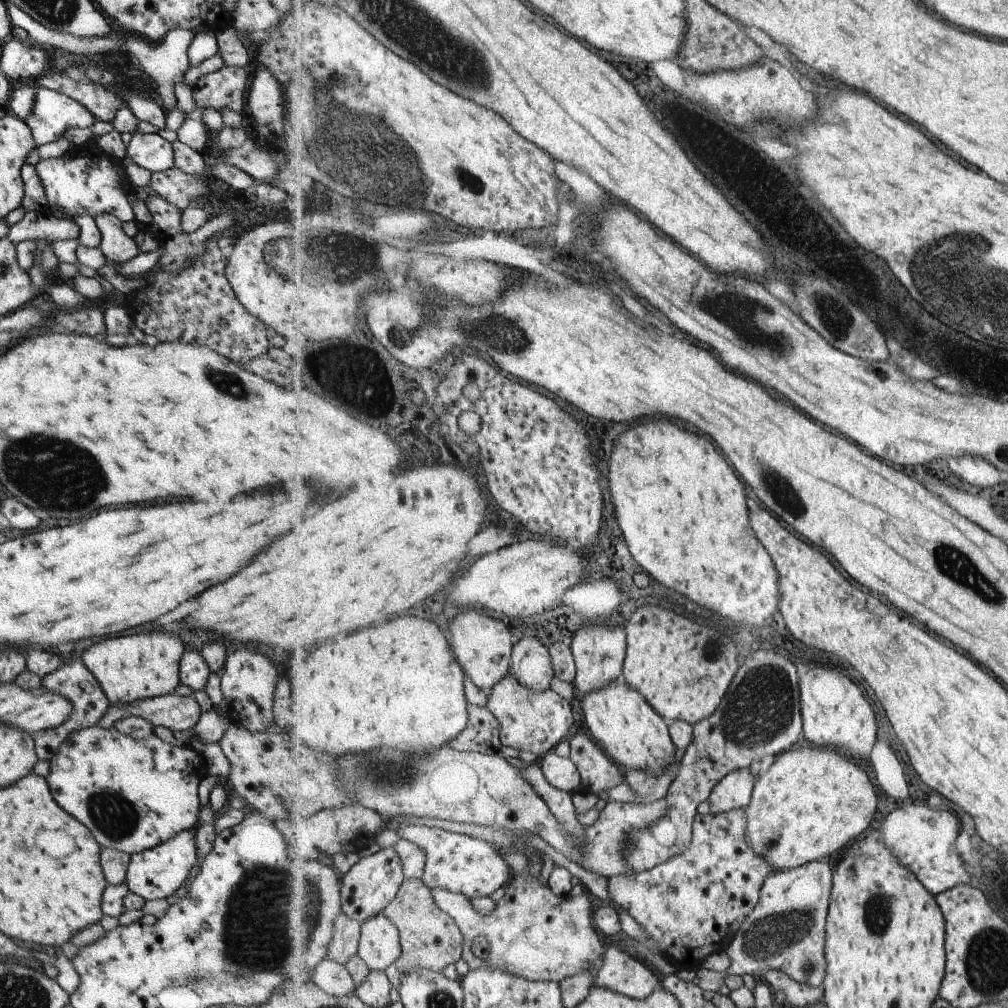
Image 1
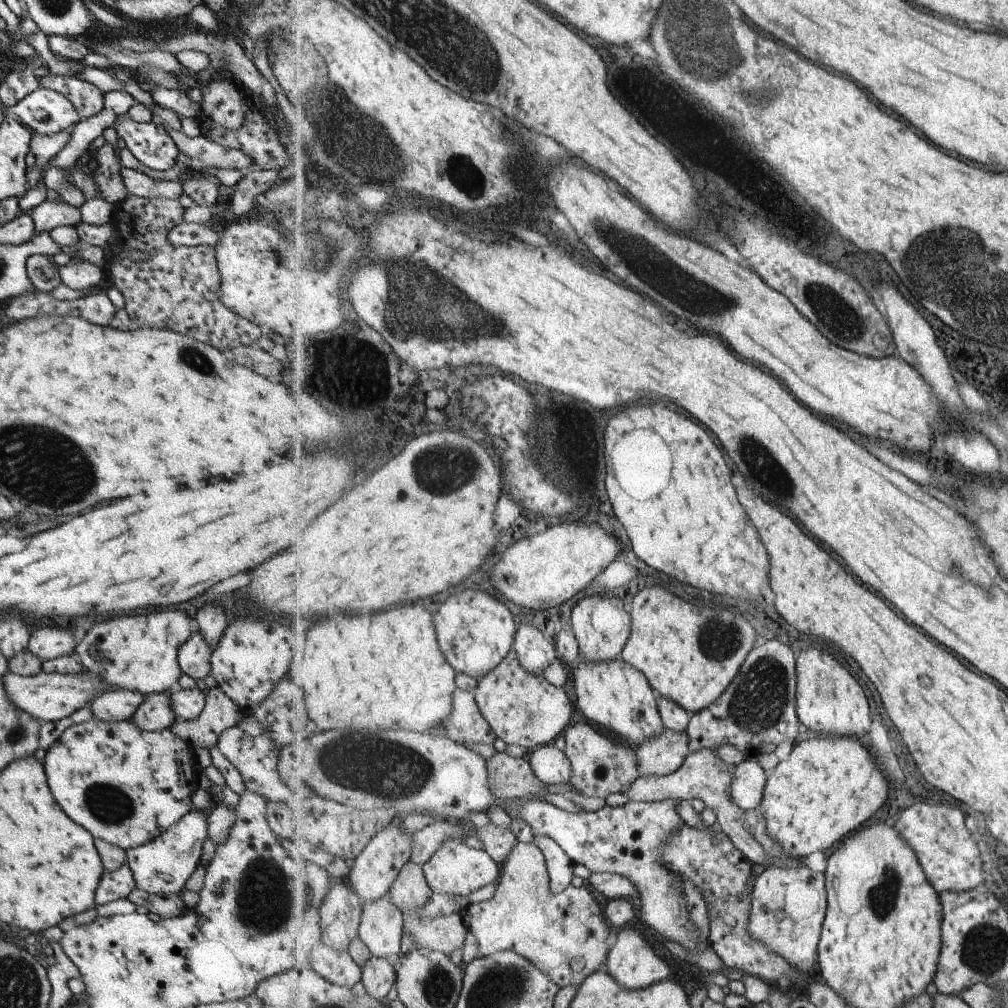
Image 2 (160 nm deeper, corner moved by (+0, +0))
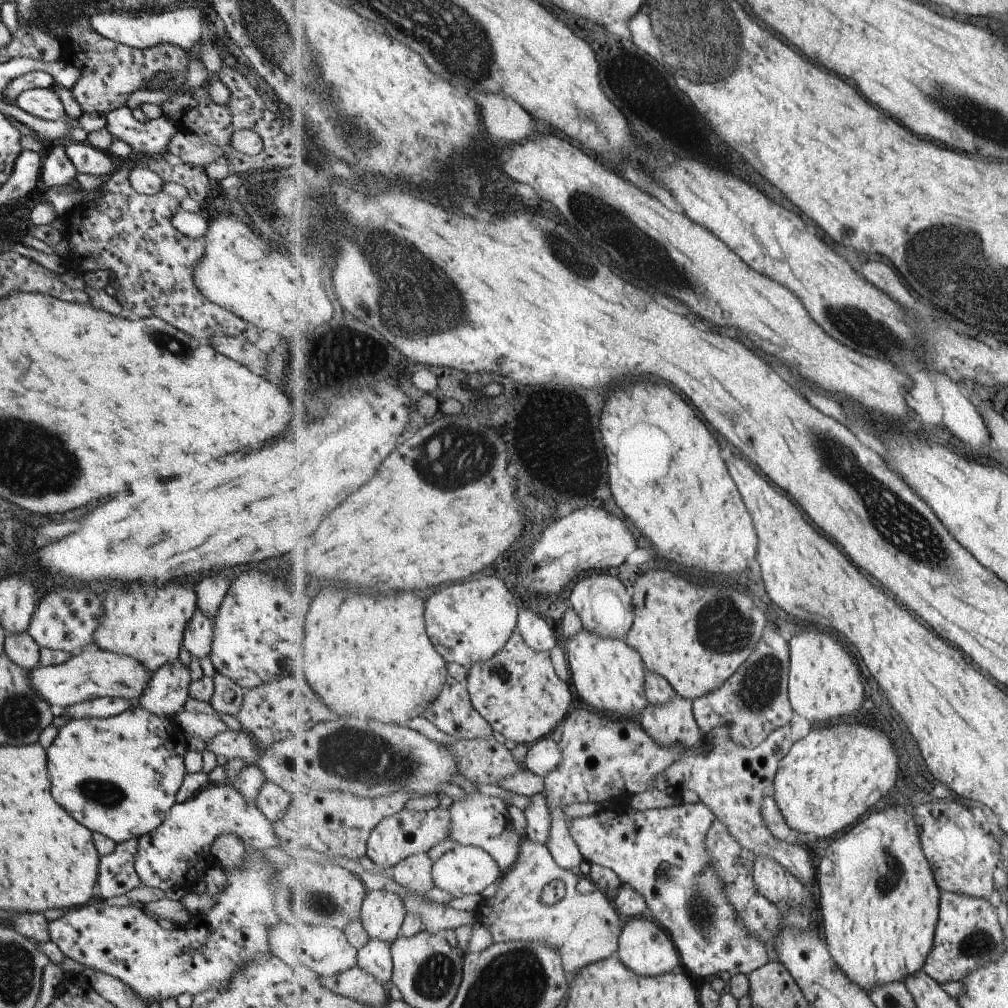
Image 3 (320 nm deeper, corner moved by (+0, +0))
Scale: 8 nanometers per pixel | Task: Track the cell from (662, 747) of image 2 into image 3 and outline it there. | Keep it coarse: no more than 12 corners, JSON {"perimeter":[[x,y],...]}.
{"perimeter":[[693,701],[650,704],[641,728],[661,746],[693,749],[705,735]]}

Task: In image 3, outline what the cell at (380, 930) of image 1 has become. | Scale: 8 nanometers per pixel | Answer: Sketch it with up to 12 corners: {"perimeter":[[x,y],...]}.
{"perimeter":[[384,888],[369,891],[362,922],[370,940],[400,937],[405,902]]}

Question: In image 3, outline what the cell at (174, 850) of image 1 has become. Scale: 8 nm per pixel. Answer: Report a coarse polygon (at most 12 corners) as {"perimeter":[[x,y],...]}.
{"perimeter":[[209,782],[137,839],[140,885],[165,891],[221,834],[274,854],[279,840],[254,802]]}

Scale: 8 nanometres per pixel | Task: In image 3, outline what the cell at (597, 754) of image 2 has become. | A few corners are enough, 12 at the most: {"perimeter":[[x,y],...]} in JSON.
{"perimeter":[[574,707],[544,778],[549,851],[584,861],[561,803],[614,802],[653,789],[687,752],[639,720]]}

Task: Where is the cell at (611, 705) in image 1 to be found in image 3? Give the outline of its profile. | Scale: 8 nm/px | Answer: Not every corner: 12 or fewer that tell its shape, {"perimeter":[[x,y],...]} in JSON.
{"perimeter":[[566,640],[582,704],[639,720],[647,668],[626,641]]}

